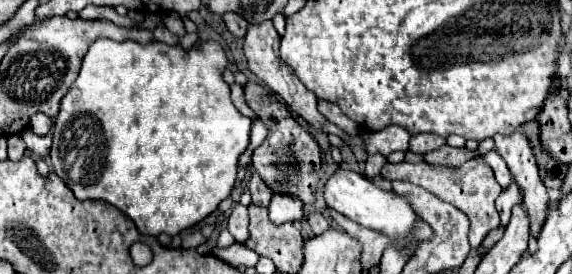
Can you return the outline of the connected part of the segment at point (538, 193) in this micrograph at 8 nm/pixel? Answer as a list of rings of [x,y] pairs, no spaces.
[[[521,131],[507,137],[495,135],[493,141],[495,141],[497,153],[507,163],[513,175],[513,181],[519,185],[519,189],[523,189],[523,205],[531,219],[531,235],[537,239],[541,233],[543,221],[547,219],[549,195],[537,171],[533,145]]]

